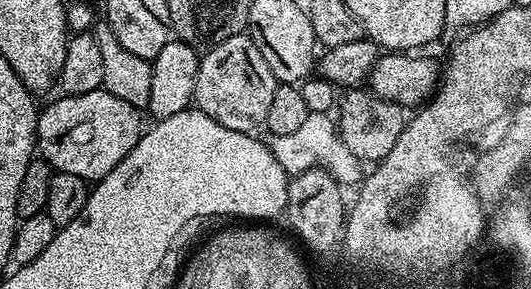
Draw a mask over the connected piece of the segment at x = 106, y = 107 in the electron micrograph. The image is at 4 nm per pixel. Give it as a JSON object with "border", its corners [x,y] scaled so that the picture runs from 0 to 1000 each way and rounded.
{"border":[[[194,304],[160,325],[105,332],[68,398],[68,512],[100,592],[132,595],[173,637],[198,616],[260,498],[266,384]]]}

